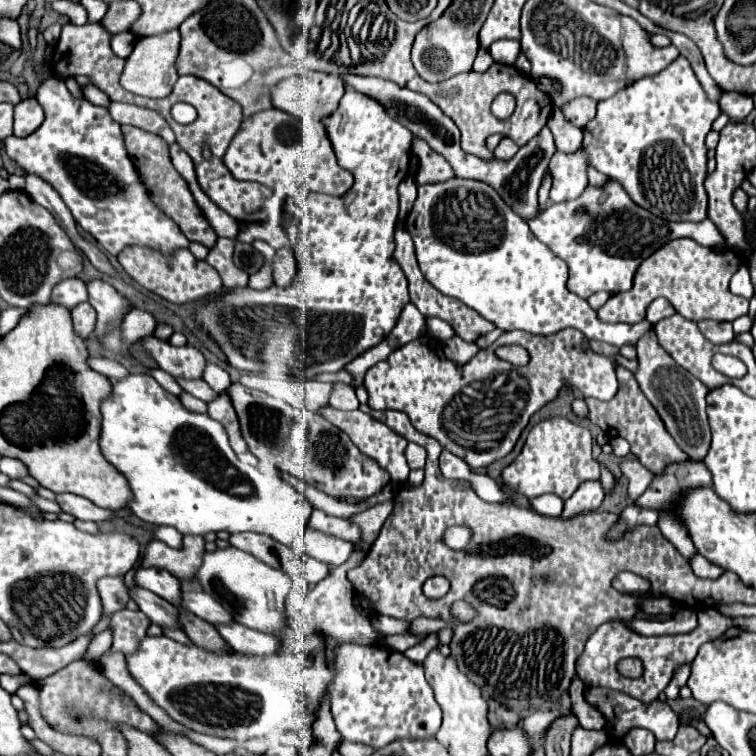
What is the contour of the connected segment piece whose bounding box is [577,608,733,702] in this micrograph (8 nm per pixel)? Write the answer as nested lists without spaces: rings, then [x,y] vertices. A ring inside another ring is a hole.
[[[715,608],[699,610],[699,626],[689,634],[677,636],[641,636],[629,630],[623,622],[613,620],[601,624],[595,634],[587,640],[583,654],[577,660],[577,674],[585,686],[603,686],[611,690],[625,692],[641,702],[653,702],[669,684],[677,666],[685,662],[693,662],[701,644],[719,638],[727,628],[733,626],[733,620],[719,614]],[[623,658],[639,658],[643,664],[641,678],[625,678],[617,674],[617,662]]]

